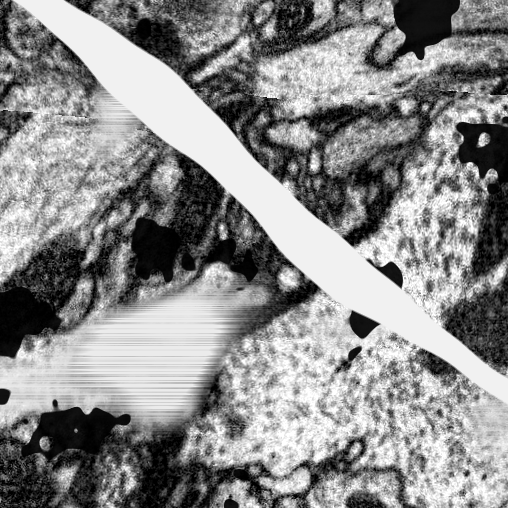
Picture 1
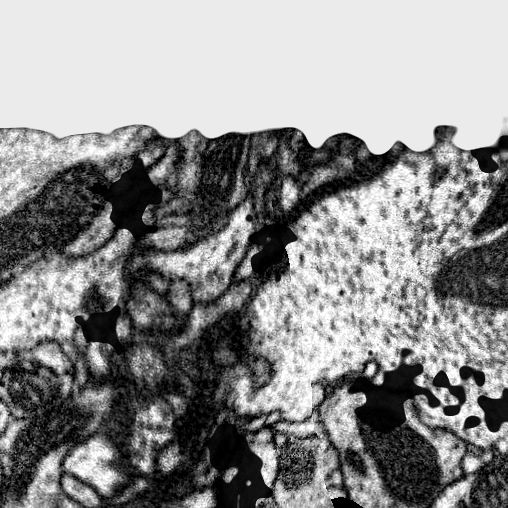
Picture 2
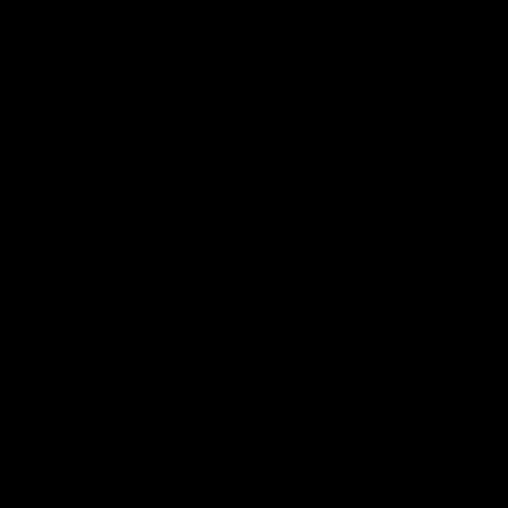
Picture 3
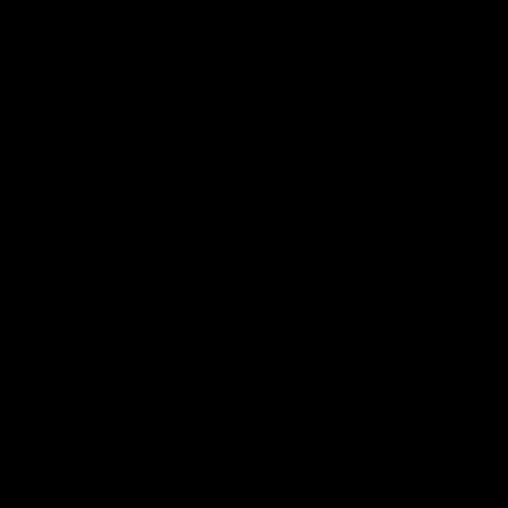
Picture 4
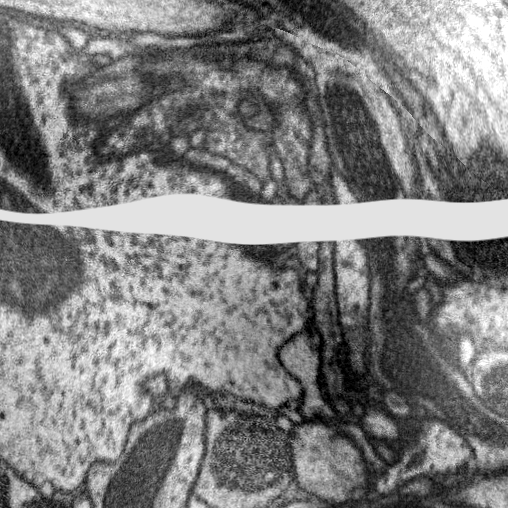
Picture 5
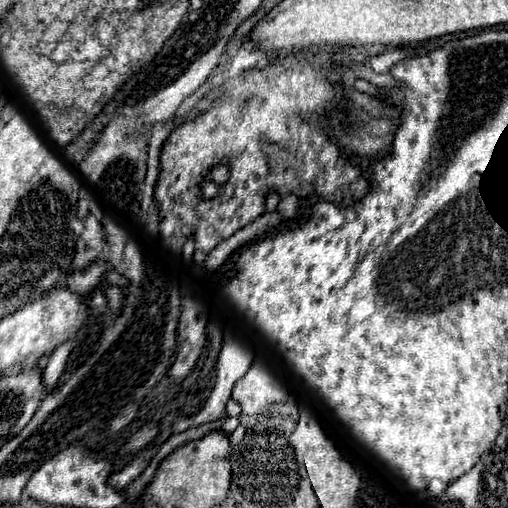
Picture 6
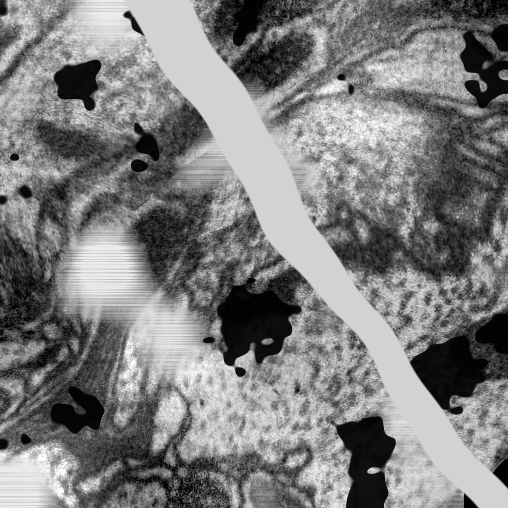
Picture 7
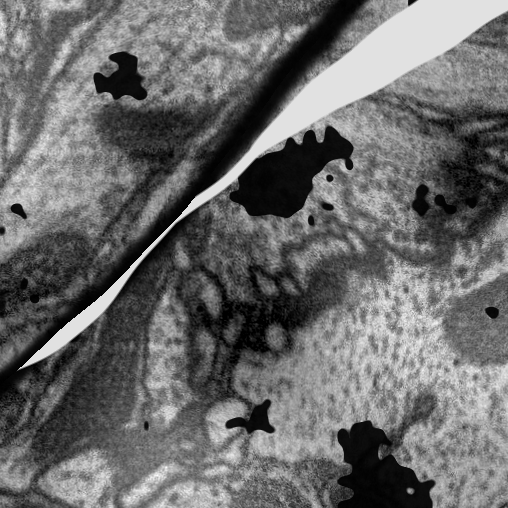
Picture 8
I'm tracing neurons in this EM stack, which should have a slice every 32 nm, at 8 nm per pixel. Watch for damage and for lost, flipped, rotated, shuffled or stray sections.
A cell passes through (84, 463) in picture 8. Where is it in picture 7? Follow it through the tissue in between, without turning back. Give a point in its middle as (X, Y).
(52, 466)

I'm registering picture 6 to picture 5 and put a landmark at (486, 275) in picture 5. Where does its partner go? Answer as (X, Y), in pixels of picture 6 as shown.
(43, 282)

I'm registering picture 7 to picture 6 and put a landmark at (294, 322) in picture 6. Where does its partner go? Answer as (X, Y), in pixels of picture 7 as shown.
(331, 367)

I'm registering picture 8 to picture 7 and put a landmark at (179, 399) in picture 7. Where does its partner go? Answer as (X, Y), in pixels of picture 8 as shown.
(238, 400)

